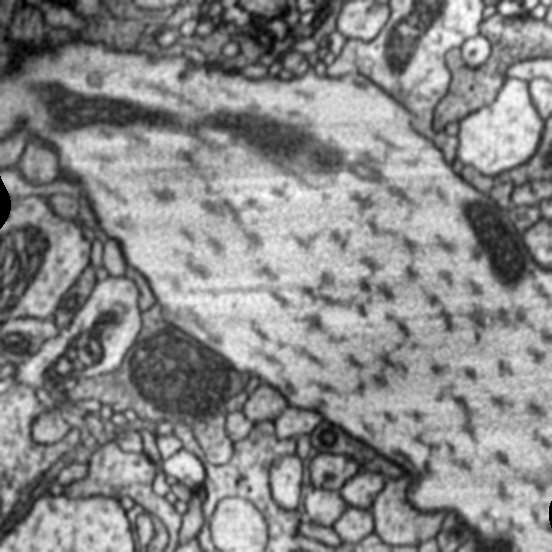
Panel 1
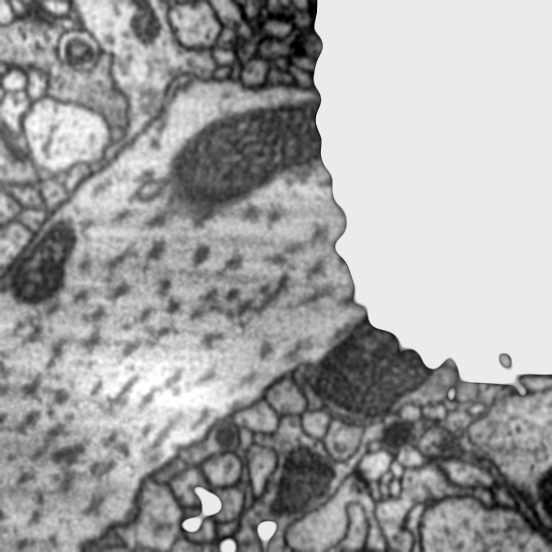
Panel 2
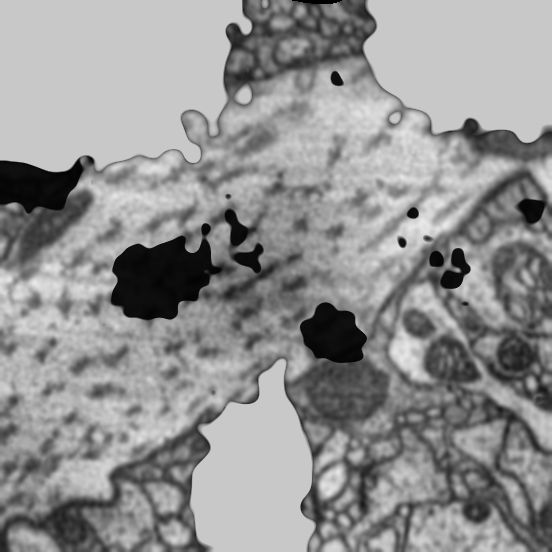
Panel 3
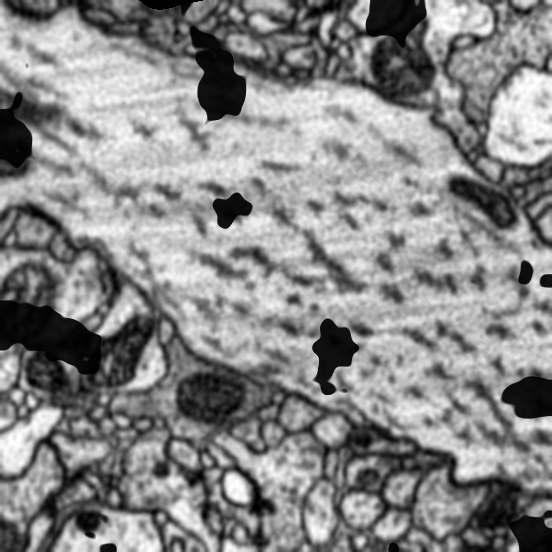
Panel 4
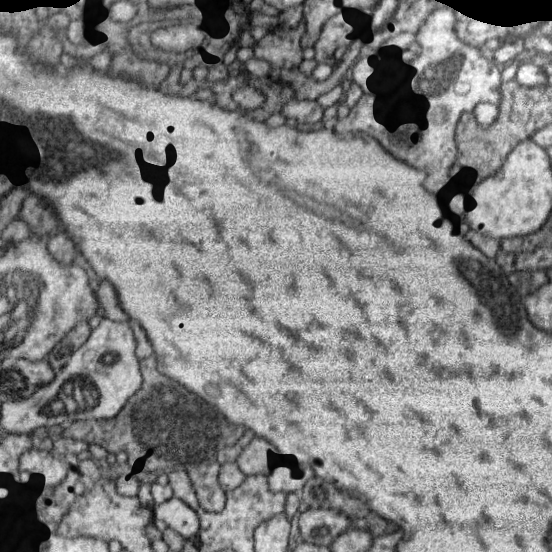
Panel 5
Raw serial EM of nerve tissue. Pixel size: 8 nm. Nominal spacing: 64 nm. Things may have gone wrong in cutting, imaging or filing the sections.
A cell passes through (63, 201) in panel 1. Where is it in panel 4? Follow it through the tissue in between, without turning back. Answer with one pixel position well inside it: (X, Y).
(60, 247)

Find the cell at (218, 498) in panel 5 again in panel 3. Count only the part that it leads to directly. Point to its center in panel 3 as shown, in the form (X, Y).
(314, 433)

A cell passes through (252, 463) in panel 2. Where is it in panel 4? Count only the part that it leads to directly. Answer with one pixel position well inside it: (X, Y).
(321, 521)

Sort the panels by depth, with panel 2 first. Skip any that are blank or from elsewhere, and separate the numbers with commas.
2, 1, 5, 3, 4

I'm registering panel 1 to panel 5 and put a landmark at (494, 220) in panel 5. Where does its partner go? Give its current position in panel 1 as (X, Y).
(488, 156)

